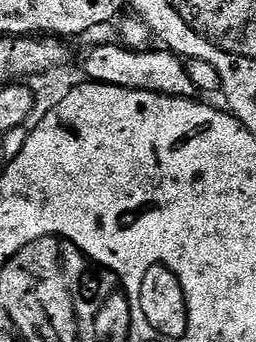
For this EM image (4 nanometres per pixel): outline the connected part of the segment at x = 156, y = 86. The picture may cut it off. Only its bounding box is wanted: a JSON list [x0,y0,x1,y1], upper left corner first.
[81,44,198,97]

